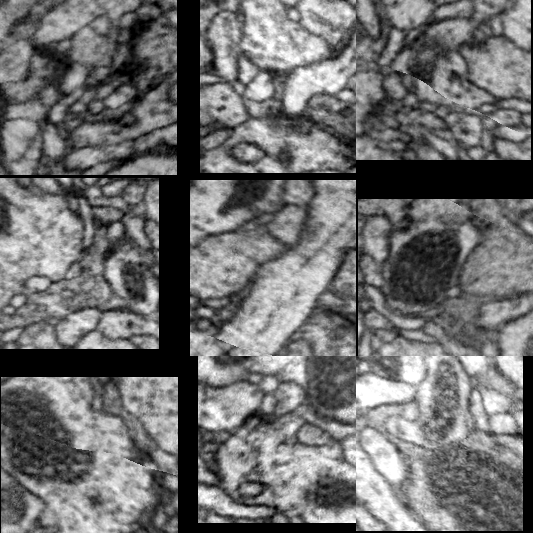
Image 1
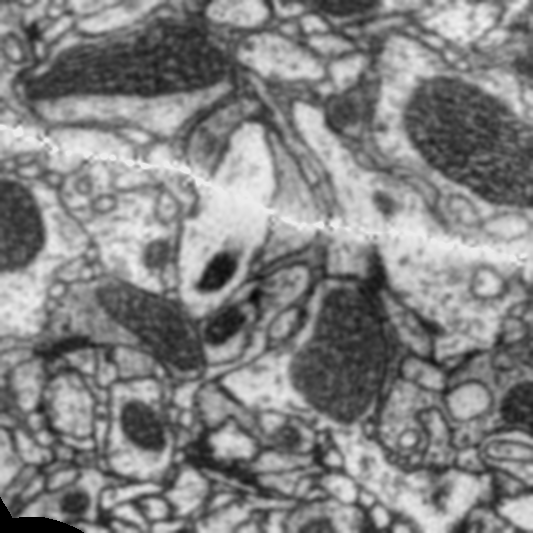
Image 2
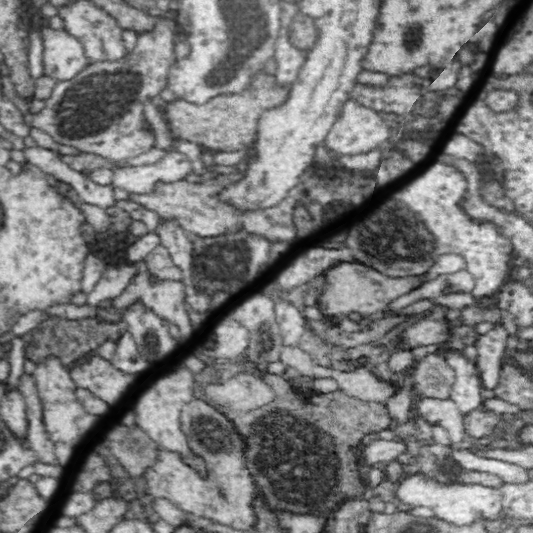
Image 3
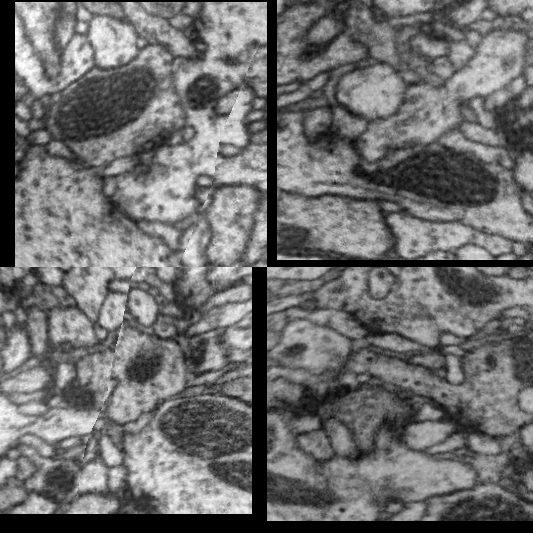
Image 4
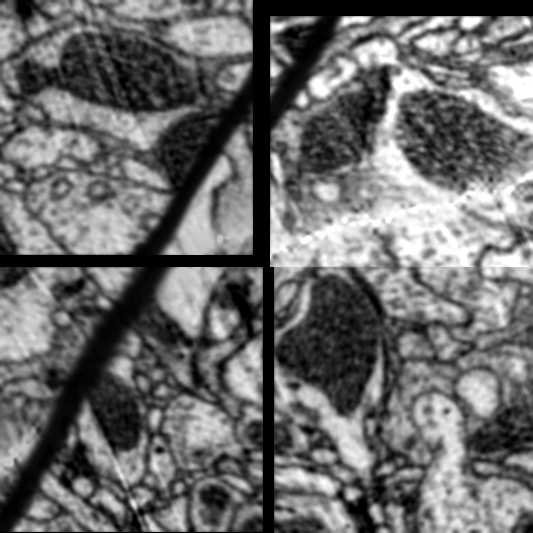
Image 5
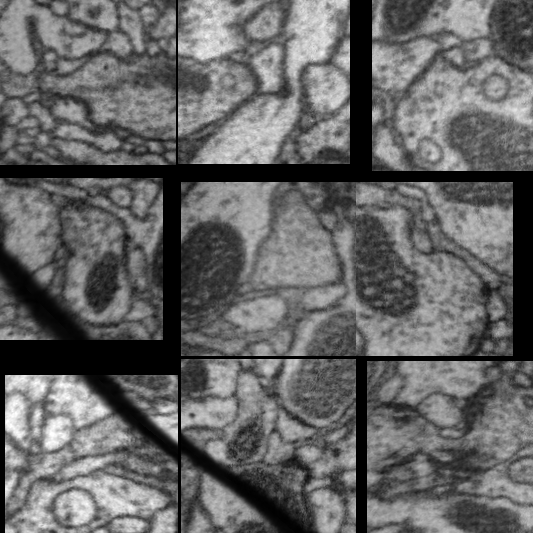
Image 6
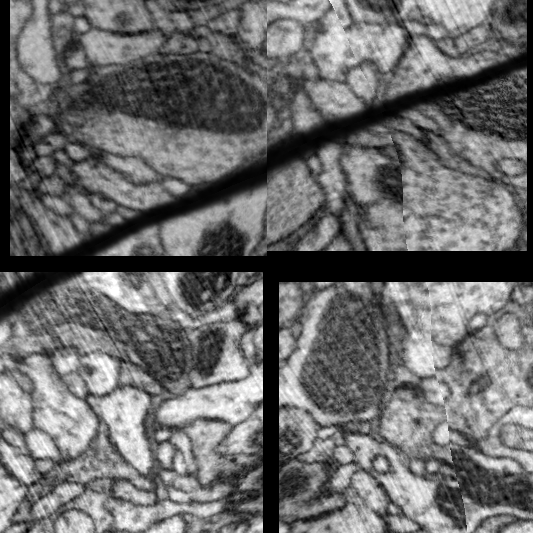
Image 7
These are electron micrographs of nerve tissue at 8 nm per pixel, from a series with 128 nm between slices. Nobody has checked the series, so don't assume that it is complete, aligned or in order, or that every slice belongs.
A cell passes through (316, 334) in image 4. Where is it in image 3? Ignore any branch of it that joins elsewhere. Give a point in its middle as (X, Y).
(292, 325)

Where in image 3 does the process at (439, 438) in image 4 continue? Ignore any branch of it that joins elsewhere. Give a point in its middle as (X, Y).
(379, 451)

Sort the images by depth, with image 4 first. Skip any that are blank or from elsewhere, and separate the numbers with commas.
4, 3, 1, 6, 7, 2, 5

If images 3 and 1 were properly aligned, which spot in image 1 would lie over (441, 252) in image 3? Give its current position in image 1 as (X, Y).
(89, 470)

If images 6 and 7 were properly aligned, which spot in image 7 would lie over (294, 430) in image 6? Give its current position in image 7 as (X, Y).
(329, 416)

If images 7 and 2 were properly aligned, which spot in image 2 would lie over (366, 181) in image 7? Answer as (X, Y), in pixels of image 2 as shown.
(360, 212)

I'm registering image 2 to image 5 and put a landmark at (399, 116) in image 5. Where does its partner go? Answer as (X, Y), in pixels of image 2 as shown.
(413, 98)

